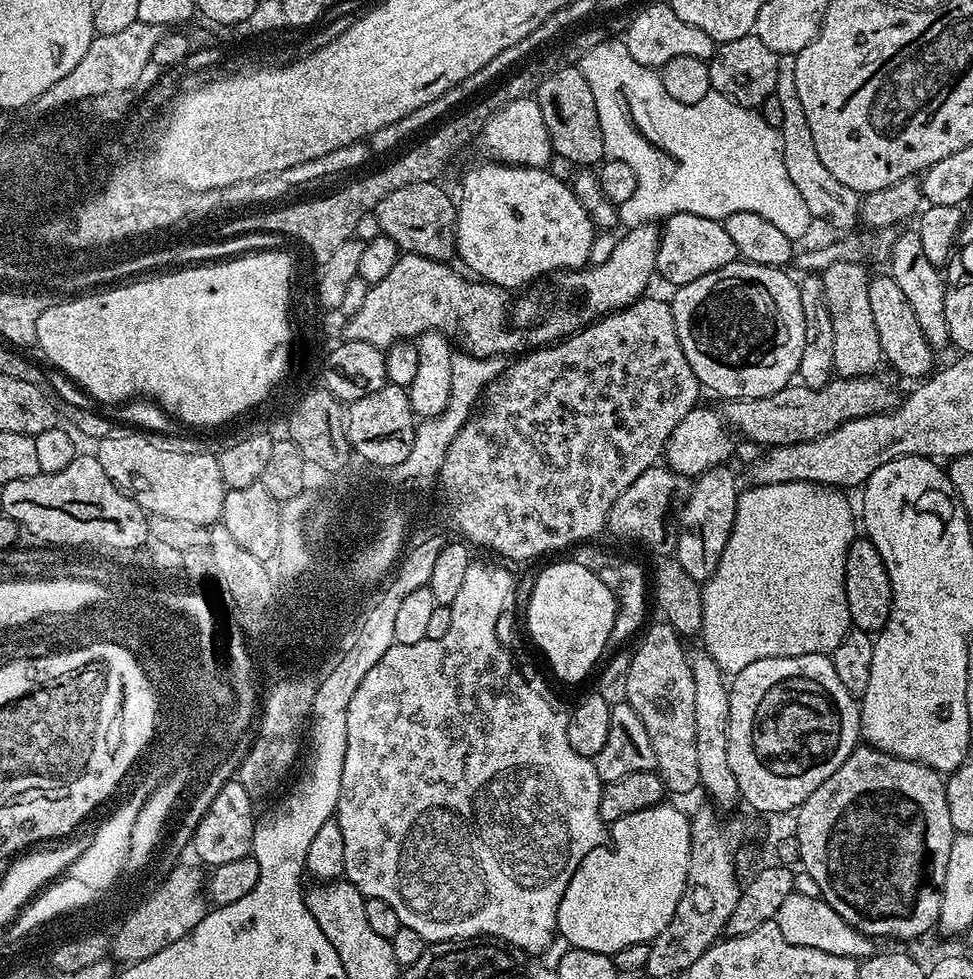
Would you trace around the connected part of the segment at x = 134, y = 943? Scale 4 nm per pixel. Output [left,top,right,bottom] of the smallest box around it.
[111,872,209,962]

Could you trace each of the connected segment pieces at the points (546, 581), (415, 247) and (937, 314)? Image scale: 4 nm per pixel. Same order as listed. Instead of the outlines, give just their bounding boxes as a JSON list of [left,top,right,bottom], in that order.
[[528,560,616,684],[374,182,457,261],[886,230,949,350]]

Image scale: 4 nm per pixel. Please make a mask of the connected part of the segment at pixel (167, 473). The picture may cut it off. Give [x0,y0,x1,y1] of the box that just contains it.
[96,430,225,528]

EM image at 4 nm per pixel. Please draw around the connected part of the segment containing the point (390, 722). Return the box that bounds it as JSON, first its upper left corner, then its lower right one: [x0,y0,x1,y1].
[334,562,606,952]

